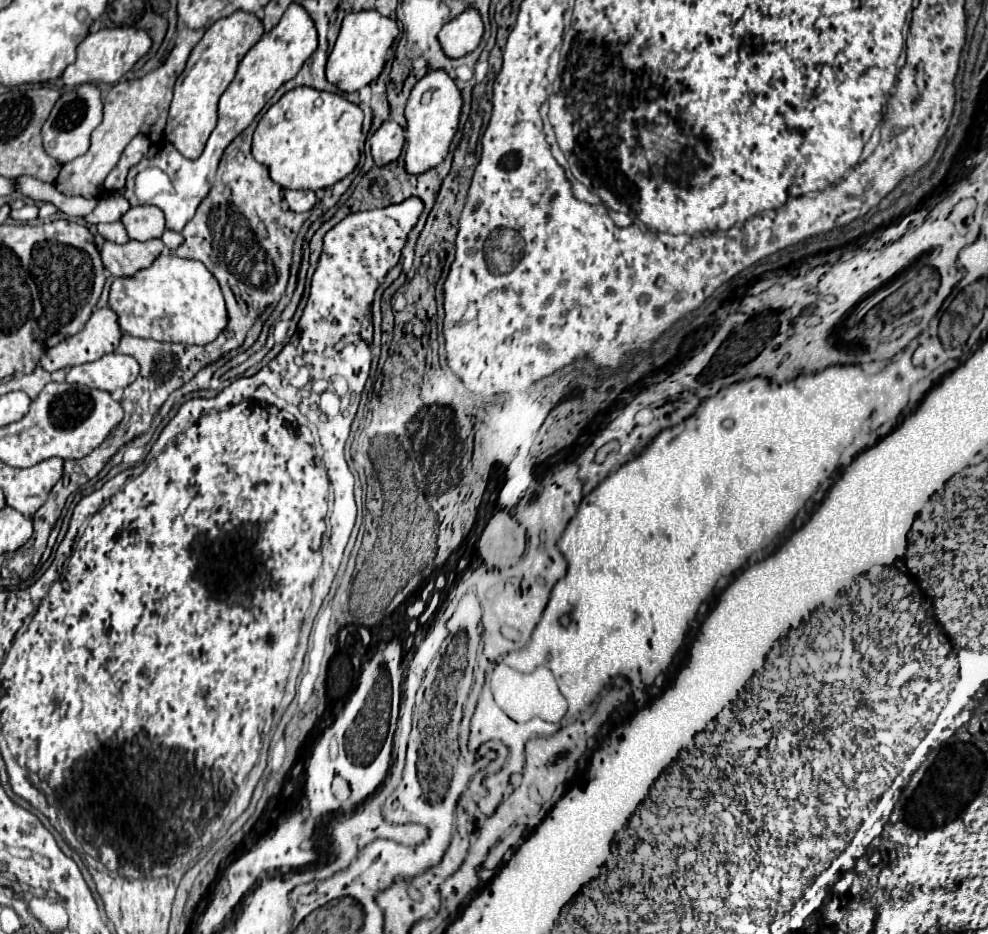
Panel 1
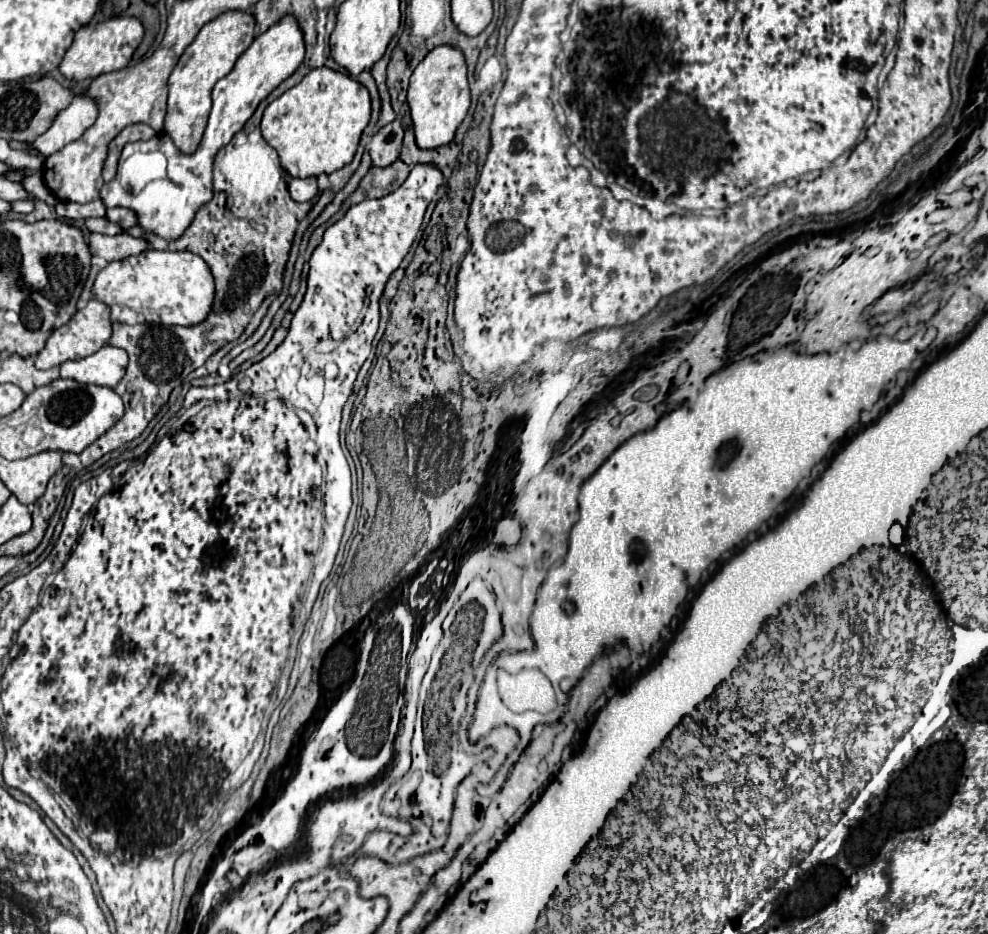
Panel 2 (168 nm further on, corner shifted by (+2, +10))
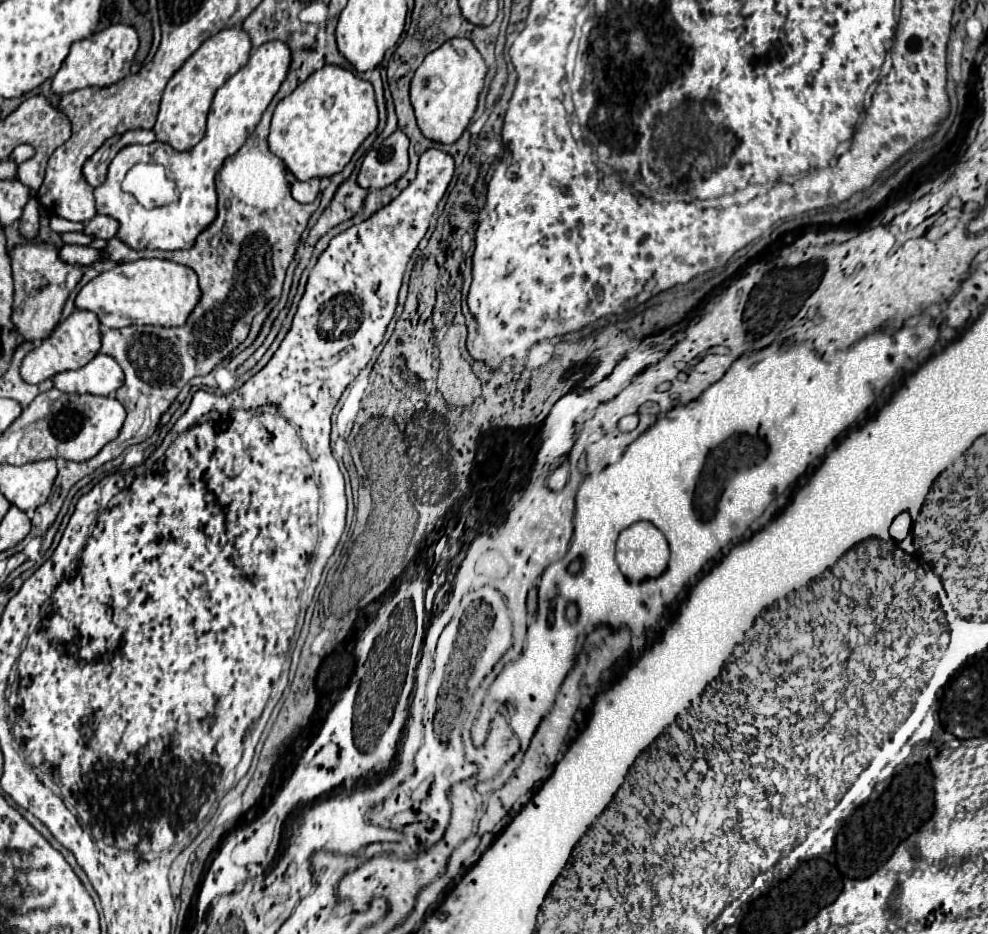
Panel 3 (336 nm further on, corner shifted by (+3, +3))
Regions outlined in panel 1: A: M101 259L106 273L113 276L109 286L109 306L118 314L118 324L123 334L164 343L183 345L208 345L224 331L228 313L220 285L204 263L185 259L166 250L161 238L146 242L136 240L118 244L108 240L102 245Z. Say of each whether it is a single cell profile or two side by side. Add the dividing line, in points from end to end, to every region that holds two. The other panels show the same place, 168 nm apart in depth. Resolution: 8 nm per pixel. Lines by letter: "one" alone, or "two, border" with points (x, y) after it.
A: two, border (166, 250), (148, 266), (141, 268), (132, 276), (113, 278)

